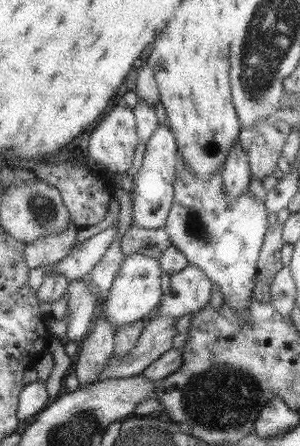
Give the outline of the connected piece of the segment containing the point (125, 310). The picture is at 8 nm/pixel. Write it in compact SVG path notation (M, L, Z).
M141 253L127 256L113 281L109 296L105 297L107 310L102 312L109 319L109 323L111 323L111 327L115 328L115 331L119 327L127 327L127 325L133 325L133 323L143 320L143 317L147 317L159 305L161 275L163 275L163 269L155 257L147 257Z

